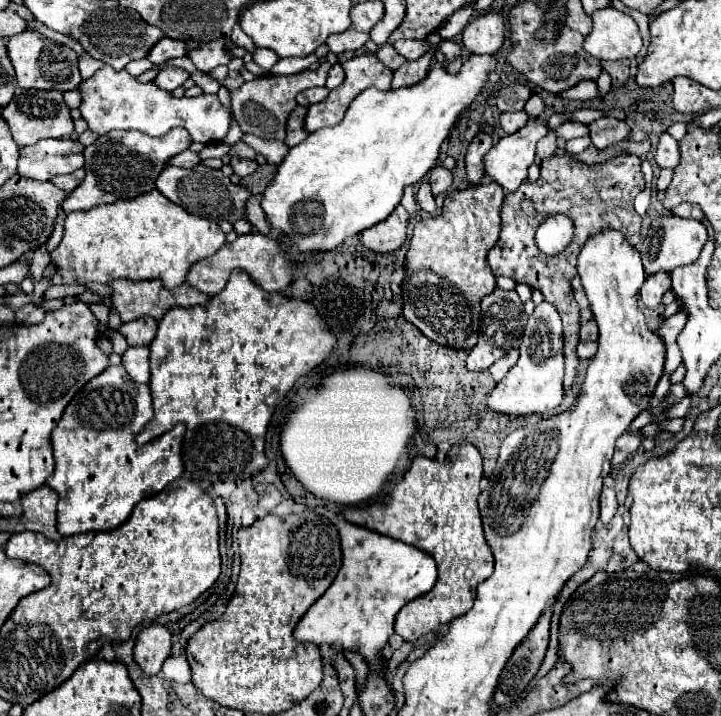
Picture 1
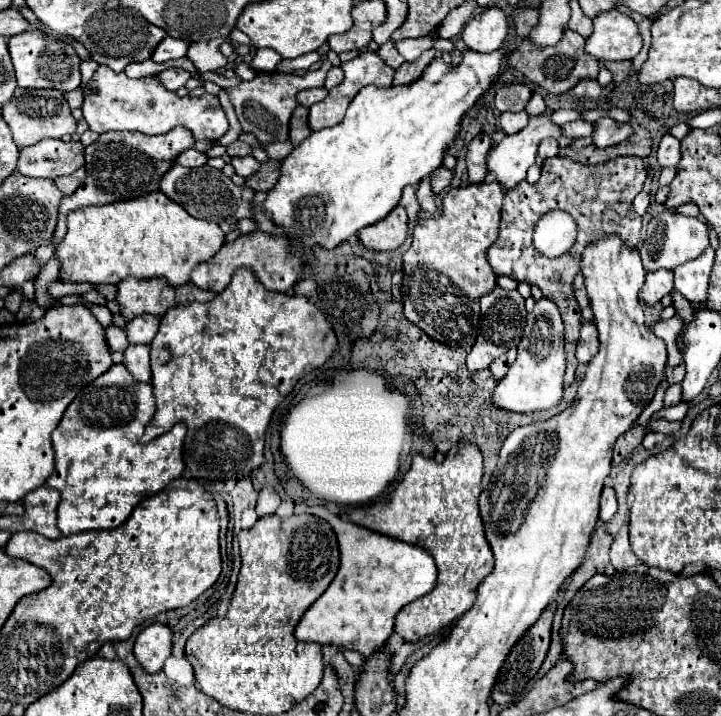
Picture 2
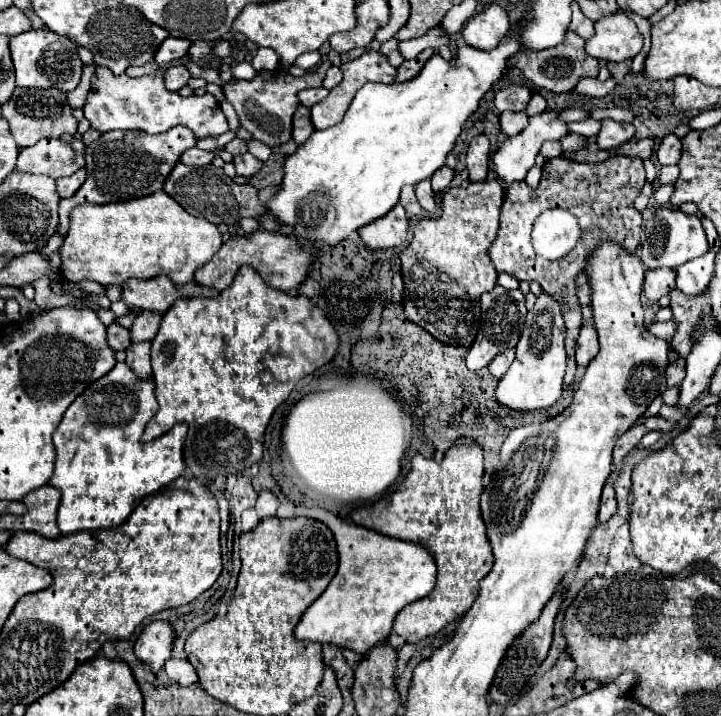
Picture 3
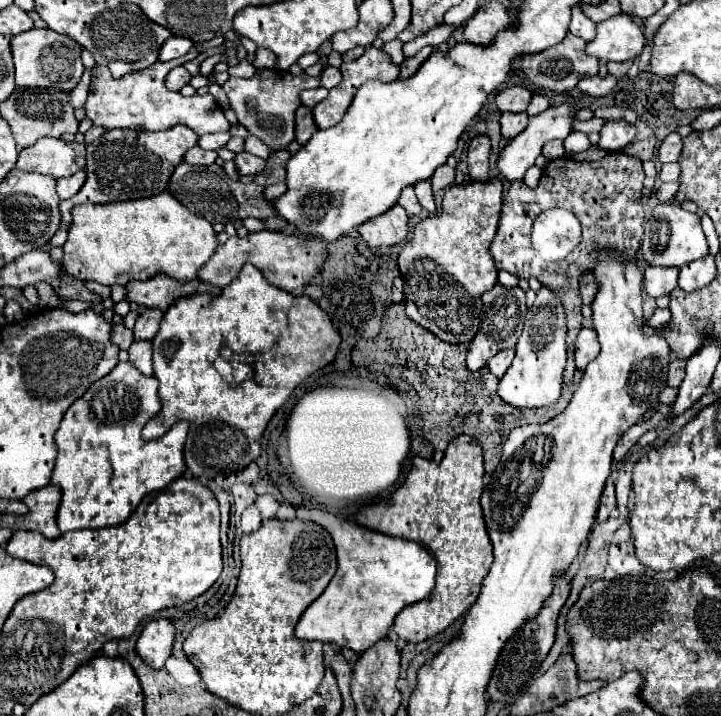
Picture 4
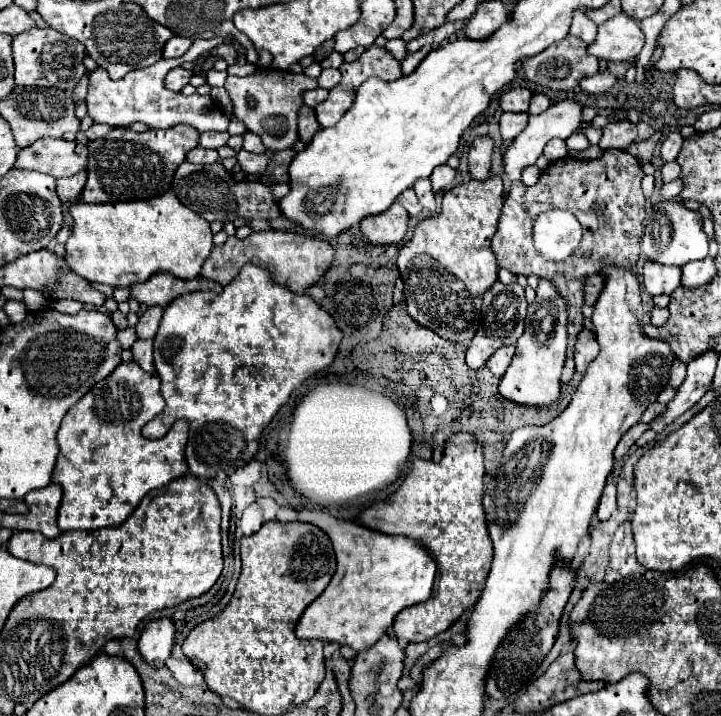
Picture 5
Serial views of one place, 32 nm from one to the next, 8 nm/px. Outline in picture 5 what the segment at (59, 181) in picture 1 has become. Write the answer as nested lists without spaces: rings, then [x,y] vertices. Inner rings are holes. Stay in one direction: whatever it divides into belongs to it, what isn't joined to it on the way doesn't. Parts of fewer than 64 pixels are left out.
[[[78,172],[72,178],[60,178],[56,180],[56,192],[62,202],[72,202],[82,196],[82,190],[86,186],[86,172]]]

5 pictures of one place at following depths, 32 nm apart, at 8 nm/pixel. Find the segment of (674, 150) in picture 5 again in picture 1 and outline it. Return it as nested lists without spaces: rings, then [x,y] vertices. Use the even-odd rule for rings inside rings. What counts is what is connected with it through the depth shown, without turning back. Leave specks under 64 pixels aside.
[[[662,134],[656,148],[656,164],[660,168],[676,168],[678,162],[680,162],[678,142],[670,134]]]

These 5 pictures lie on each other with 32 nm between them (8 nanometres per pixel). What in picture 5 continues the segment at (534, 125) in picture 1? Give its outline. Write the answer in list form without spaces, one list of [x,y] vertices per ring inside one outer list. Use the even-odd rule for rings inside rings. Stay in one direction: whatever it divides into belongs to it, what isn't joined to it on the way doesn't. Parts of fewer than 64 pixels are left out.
[[[560,100],[554,102],[546,112],[538,114],[538,116],[530,116],[530,122],[526,126],[524,132],[518,134],[518,138],[514,138],[514,142],[510,144],[510,148],[504,154],[504,172],[508,174],[510,180],[520,180],[522,170],[530,164],[536,162],[536,158],[542,154],[544,146],[552,140],[552,138],[562,138],[566,140],[568,136],[572,136],[574,132],[578,132],[582,126],[582,106],[574,100]]]

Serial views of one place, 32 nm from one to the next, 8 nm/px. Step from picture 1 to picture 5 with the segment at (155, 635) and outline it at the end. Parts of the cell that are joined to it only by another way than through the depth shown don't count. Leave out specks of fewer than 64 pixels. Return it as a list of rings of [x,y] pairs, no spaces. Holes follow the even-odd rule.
[[[170,618],[152,620],[144,628],[144,632],[138,640],[138,650],[144,656],[144,660],[148,660],[148,664],[152,664],[156,668],[164,666],[164,662],[170,656],[172,646],[174,646],[174,634],[176,634],[176,628]]]

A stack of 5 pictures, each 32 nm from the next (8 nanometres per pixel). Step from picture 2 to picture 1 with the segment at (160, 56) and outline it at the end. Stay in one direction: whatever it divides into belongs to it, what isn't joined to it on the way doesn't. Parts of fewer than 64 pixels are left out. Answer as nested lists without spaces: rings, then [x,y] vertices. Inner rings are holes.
[[[164,36],[156,44],[156,48],[152,48],[152,54],[148,54],[148,60],[152,60],[154,64],[164,64],[166,60],[180,58],[180,56],[186,56],[186,42]]]

